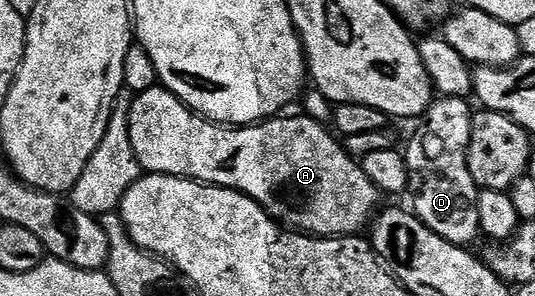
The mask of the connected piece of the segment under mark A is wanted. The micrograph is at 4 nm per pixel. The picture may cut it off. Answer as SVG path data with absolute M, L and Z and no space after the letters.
M157 85L139 92L135 96L132 103L132 108L129 111L129 137L130 144L133 145L133 151L136 154L137 161L140 162L141 168L145 172L156 175L181 175L181 180L184 181L199 181L204 185L211 185L214 187L229 187L235 191L241 191L243 195L248 195L255 203L259 203L273 219L279 221L281 224L287 225L289 228L295 229L297 232L305 235L314 235L317 237L348 237L356 231L364 223L364 218L367 217L368 211L375 212L376 198L378 192L375 185L364 176L364 168L351 155L349 155L343 146L327 130L329 129L325 124L318 123L313 119L307 117L300 117L300 119L284 119L285 117L273 117L264 120L263 123L253 123L246 127L233 127L231 125L221 125L219 123L211 123L209 119L204 119L197 115L183 103L172 91L167 91L163 85Z

